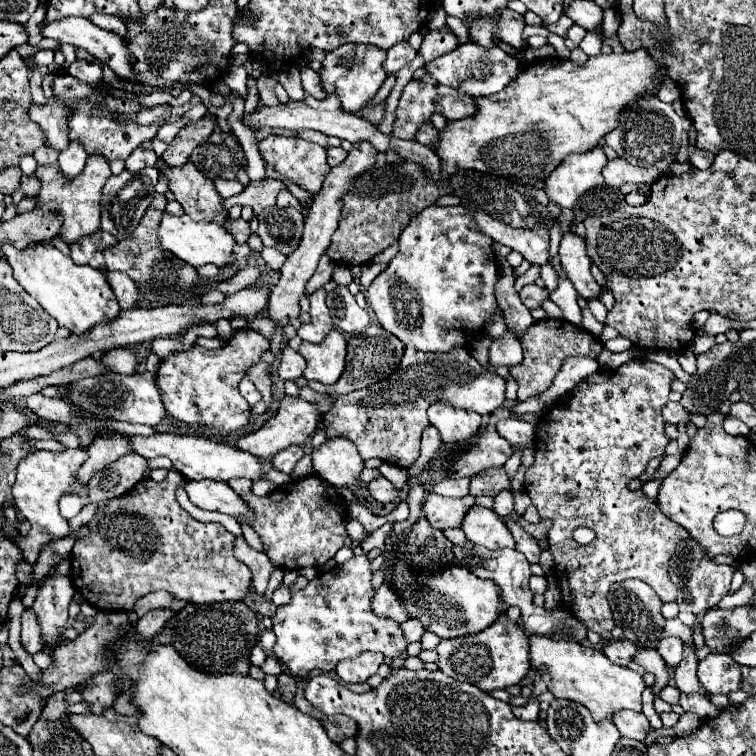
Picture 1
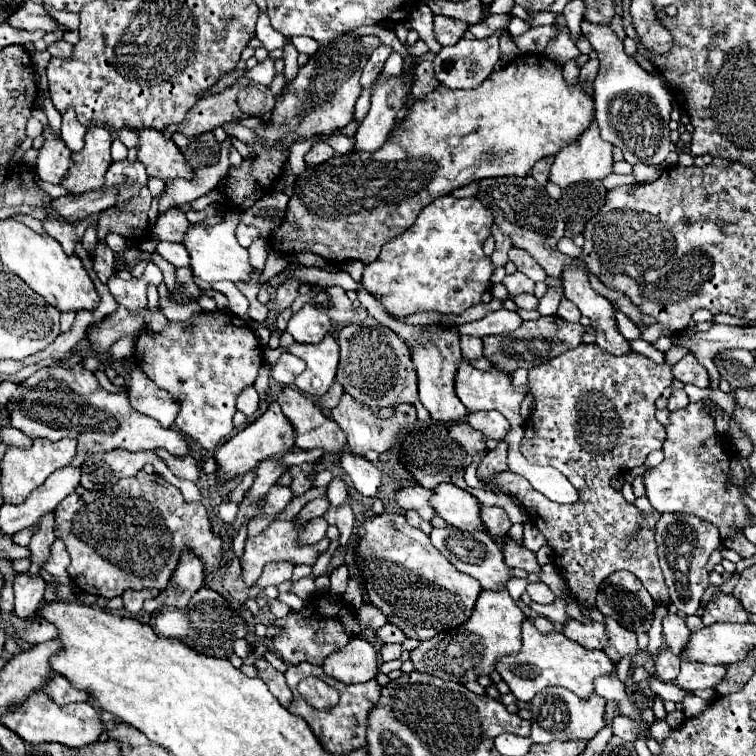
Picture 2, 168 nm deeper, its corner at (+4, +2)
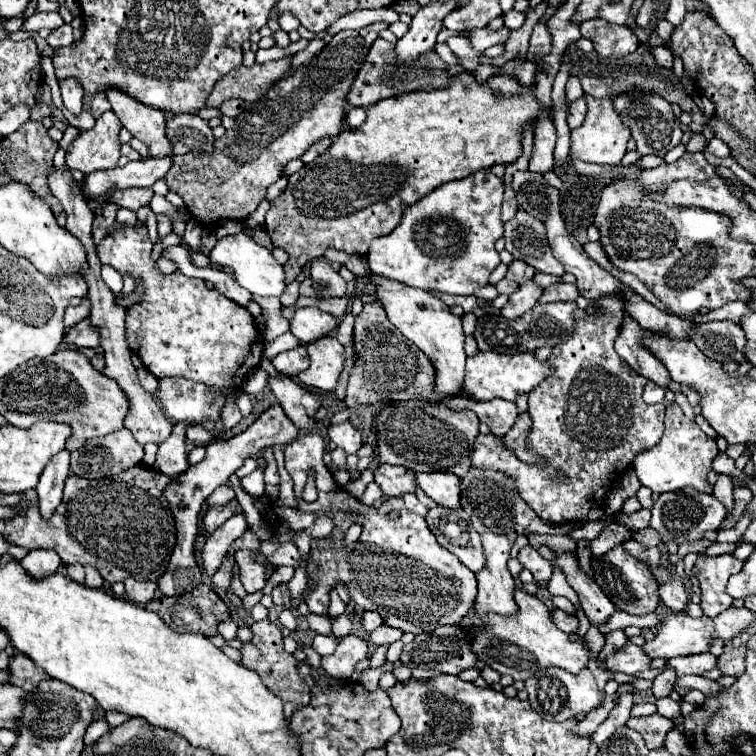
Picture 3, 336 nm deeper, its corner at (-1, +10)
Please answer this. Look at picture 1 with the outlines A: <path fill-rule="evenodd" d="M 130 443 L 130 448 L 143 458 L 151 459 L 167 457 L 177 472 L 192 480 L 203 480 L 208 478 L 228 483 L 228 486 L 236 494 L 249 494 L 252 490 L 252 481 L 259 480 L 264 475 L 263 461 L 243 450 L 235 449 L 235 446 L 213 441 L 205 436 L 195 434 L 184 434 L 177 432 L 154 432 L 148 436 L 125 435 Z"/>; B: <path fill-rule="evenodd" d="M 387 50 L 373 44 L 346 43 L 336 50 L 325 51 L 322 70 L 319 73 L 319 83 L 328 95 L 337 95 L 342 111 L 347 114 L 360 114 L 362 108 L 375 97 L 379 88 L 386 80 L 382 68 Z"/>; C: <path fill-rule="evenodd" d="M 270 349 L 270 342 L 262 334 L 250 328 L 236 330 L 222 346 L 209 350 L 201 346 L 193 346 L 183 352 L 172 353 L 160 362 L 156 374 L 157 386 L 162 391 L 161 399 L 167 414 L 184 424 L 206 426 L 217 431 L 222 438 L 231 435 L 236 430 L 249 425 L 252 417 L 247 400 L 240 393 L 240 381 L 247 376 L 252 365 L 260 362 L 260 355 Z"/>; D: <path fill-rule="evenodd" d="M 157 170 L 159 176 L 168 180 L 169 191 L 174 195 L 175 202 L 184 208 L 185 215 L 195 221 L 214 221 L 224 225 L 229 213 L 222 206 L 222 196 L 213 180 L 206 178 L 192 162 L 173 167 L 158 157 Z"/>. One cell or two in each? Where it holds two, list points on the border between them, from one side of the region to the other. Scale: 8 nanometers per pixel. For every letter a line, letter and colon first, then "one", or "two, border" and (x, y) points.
A: two, border (252, 480), (247, 477), (231, 477), (226, 482)
B: one
C: one
D: one

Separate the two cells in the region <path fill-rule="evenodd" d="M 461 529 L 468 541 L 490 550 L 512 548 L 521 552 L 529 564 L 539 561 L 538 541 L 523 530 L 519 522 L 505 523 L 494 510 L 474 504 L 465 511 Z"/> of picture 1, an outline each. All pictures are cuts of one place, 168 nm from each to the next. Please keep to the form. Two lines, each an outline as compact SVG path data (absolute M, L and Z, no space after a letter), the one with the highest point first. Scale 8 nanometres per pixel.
M474 504L465 511L461 529L468 541L490 550L515 549L513 537L507 523L494 510Z
M519 522L507 523L507 527L512 534L516 551L521 552L529 564L537 563L541 555L541 547L538 545L538 541L524 531Z

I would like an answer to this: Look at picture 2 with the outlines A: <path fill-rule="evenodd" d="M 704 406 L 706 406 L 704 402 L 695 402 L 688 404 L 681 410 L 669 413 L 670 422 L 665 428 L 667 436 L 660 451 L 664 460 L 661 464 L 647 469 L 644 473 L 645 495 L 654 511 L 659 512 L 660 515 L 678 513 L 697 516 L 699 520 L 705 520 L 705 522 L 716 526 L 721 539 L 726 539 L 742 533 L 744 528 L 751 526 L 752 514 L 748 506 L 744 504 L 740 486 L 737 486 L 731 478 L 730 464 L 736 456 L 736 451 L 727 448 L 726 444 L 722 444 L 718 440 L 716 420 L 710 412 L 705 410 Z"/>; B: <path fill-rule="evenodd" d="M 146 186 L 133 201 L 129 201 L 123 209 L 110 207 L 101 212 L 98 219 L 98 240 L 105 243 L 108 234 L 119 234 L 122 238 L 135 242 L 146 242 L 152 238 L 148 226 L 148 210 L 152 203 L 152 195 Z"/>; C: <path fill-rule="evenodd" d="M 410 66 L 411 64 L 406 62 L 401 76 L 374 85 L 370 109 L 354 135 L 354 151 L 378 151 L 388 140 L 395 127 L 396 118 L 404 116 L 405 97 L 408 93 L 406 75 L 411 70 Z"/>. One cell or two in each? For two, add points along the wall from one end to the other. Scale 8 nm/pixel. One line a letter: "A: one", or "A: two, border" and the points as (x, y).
A: one
B: one
C: one

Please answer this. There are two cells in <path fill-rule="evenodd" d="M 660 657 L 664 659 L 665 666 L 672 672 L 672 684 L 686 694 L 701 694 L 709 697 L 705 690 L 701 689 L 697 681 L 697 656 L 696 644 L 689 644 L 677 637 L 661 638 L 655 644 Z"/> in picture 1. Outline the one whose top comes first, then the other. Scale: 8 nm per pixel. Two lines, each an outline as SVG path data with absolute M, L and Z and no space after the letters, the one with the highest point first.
M677 637L661 638L655 646L660 657L664 659L665 666L671 671L676 669L683 657L683 640Z
M692 641L689 644L683 642L683 657L676 669L672 672L672 684L681 692L686 694L701 694L709 697L705 690L701 689L700 682L697 681L697 666L699 658L697 656L696 644Z

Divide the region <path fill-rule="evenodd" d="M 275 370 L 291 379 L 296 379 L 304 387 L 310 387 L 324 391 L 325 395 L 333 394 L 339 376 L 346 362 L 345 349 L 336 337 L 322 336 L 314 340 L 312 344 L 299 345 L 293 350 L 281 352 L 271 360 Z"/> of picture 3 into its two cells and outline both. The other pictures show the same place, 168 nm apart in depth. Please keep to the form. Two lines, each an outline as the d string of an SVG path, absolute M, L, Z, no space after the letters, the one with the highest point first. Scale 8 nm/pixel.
M322 336L306 345L306 352L310 365L299 374L297 382L324 391L325 395L333 394L346 362L343 344L336 337Z
M299 345L293 350L281 352L271 360L275 370L291 379L297 379L310 365L310 358L306 352L306 345Z

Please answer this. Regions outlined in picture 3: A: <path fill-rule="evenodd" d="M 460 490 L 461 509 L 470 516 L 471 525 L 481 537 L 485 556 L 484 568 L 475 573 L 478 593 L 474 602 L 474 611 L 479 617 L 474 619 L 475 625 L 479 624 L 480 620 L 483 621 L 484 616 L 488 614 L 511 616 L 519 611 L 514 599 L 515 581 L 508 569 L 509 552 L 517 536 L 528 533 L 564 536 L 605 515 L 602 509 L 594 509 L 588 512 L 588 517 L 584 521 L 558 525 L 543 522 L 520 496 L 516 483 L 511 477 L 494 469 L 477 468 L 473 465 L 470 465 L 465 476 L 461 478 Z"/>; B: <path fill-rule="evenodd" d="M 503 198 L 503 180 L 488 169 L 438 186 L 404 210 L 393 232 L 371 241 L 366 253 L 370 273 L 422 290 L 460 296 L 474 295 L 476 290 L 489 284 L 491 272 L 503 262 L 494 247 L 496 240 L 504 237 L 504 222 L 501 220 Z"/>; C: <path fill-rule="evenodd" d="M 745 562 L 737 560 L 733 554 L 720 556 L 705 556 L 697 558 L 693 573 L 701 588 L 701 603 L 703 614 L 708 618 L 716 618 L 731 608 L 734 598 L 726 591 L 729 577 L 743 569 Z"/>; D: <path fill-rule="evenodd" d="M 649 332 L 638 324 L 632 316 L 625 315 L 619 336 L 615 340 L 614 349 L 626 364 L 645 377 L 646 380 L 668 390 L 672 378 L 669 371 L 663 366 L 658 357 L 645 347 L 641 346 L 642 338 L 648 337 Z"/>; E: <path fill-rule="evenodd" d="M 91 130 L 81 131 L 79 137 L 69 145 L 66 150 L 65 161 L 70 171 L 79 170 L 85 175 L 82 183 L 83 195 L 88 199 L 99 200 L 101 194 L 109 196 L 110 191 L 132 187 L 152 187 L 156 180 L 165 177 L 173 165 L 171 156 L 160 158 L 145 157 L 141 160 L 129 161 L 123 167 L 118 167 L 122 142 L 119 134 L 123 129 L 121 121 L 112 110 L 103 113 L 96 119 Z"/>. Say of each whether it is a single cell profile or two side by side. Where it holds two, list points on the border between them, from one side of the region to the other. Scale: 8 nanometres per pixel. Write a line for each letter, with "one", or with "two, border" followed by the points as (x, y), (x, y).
A: one
B: one
C: one
D: one
E: two, border (117, 167), (97, 169), (85, 177)

